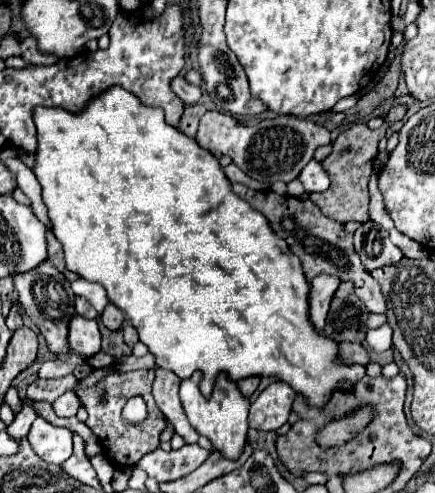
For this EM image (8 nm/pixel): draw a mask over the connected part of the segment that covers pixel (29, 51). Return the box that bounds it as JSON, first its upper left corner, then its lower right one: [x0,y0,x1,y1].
[21,36,57,66]

